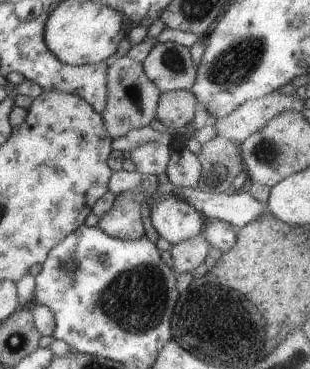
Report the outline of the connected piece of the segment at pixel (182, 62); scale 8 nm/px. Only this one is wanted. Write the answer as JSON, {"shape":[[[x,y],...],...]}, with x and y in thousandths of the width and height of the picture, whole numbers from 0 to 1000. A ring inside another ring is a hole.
{"shape":[[[503,114],[477,149],[455,165],[471,209],[497,222],[519,249],[606,244],[626,225],[632,179],[619,168],[610,133],[568,114]]]}

